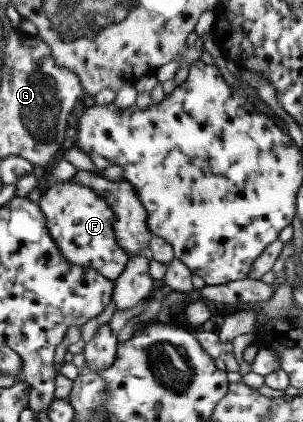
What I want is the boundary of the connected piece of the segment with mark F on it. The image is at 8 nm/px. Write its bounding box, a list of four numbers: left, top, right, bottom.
[40,179,132,281]

